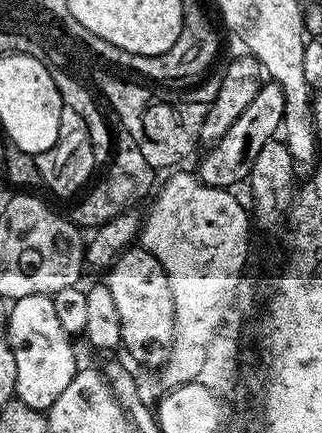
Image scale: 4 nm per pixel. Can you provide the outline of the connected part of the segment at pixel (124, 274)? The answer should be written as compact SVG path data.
M130 245L125 248L124 251L121 252L120 255L117 256L113 261L113 266L108 268L107 271L107 282L109 288L111 289L111 297L115 301L115 310L119 313L119 325L123 329L123 337L121 338L121 347L124 350L129 350L129 355L134 359L137 363L142 363L145 367L155 367L155 369L161 369L166 361L169 359L169 354L172 349L172 341L175 332L175 304L174 298L171 293L171 282L168 280L168 275L164 271L163 265L160 264L160 261L156 259L155 256L152 255L151 252L145 250L144 247L140 245Z

